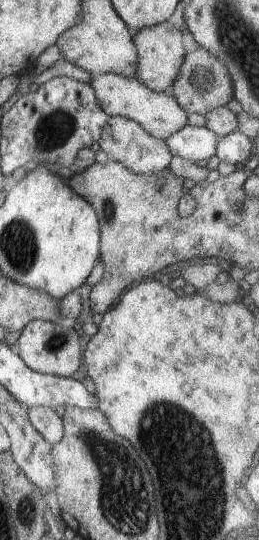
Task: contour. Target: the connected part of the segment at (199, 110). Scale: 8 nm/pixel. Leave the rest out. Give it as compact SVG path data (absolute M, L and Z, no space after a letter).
M199 46L194 51L185 53L178 71L172 83L173 97L186 114L203 116L208 111L226 105L233 99L232 79L224 63L218 57L214 57L210 51L206 51L204 47Z

